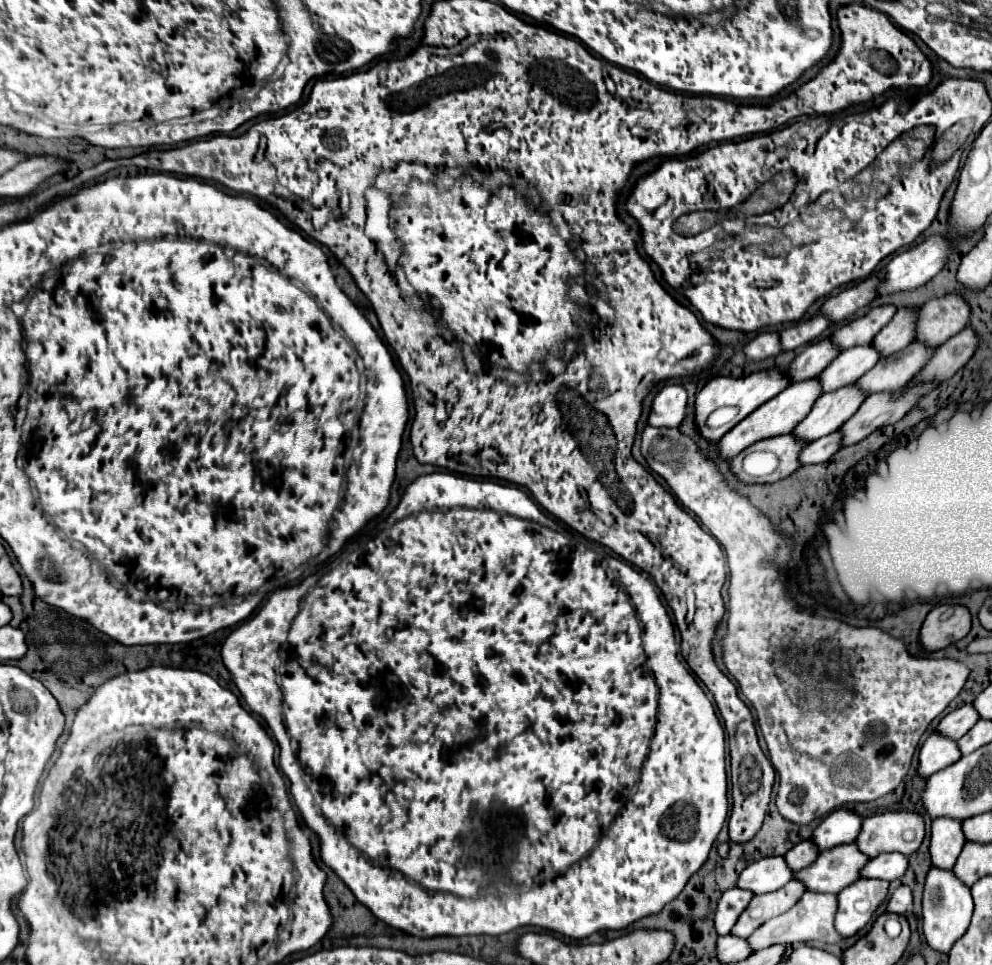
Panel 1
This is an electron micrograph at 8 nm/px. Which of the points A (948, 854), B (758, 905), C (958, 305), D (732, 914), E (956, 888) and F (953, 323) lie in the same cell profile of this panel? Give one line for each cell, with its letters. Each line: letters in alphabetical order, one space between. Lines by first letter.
A
B
C F
D
E

